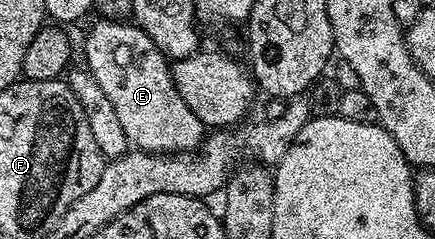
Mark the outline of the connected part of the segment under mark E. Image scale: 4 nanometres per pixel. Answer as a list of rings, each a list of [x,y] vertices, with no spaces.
[[[102,18],[96,21],[88,30],[87,41],[83,44],[83,52],[87,55],[85,67],[97,86],[105,90],[109,102],[113,102],[128,141],[144,152],[186,154],[198,149],[205,139],[205,125],[197,118],[197,114],[193,114],[193,110],[189,110],[189,106],[185,106],[185,98],[181,98],[171,77],[171,65],[167,57],[161,54],[161,50],[157,50],[153,38],[149,38],[149,34],[145,34],[145,30],[141,30],[133,22]]]

